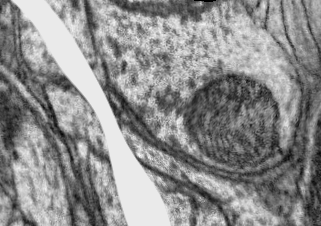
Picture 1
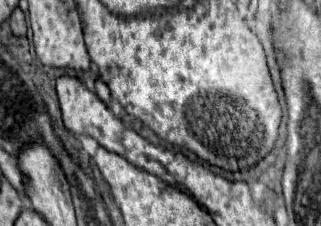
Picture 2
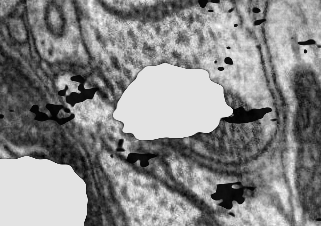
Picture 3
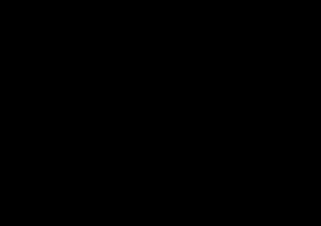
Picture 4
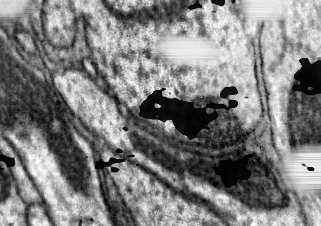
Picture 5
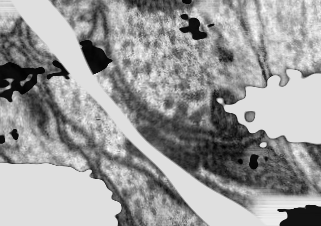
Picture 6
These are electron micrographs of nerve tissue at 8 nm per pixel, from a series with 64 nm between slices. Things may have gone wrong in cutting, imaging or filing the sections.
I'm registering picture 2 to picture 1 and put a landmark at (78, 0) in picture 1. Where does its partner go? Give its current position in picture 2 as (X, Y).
(70, 10)

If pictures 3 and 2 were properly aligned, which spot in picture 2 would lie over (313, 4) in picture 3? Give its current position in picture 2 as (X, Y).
(309, 5)

